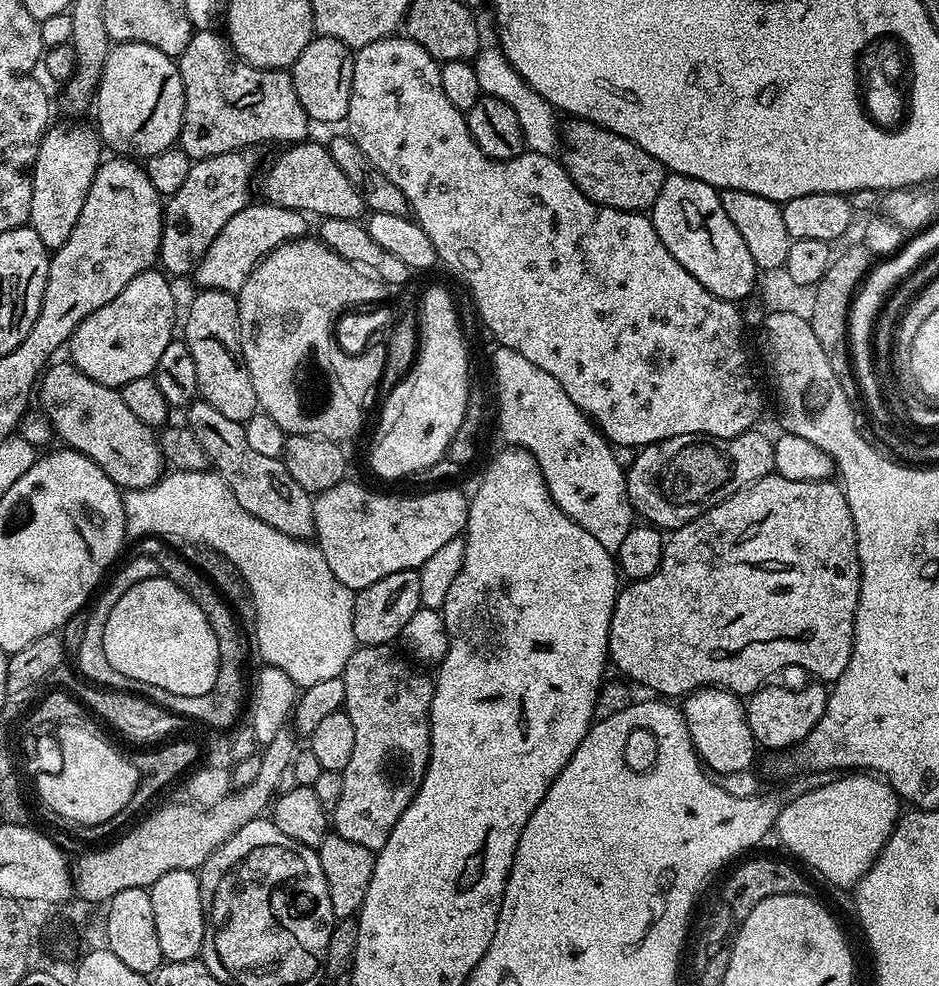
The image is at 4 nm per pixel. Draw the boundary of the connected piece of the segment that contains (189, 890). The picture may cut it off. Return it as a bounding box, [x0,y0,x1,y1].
[150,870,204,962]

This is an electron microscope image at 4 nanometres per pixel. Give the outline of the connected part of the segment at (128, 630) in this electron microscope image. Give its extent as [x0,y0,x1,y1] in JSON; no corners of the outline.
[102,574,220,696]

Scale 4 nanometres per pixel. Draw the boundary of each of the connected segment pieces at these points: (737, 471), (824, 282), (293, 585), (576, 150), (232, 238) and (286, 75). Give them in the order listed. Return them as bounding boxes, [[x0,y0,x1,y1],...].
[[626,430,774,530],[808,244,872,396],[123,470,358,688],[558,118,666,213],[194,202,309,294],[178,31,310,162]]

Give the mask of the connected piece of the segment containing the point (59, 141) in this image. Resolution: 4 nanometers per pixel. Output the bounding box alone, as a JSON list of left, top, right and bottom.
[29,124,102,250]

